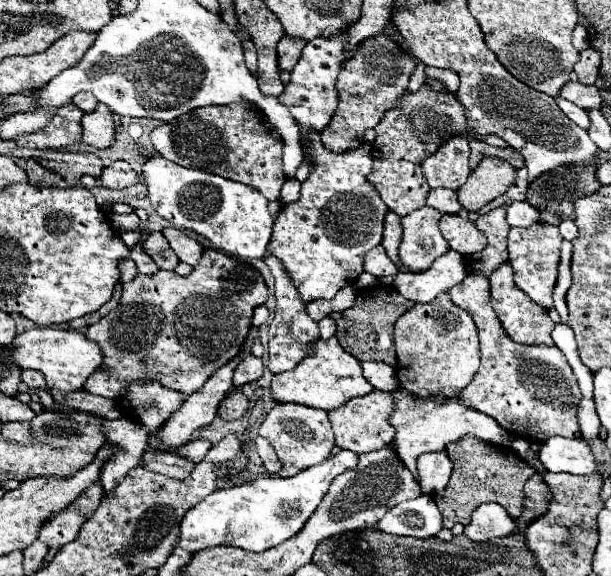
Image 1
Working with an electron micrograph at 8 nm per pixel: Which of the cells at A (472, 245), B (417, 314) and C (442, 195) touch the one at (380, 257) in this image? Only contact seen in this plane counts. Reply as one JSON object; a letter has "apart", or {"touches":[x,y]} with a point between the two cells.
{"A":"apart","B":"apart","C":"apart"}

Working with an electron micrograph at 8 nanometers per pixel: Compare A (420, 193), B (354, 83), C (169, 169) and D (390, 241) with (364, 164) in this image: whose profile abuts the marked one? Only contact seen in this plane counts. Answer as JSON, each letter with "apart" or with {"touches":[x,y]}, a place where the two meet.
{"A":{"touches":[373,184]},"B":{"touches":[335,151]},"C":{"touches":[270,236]},"D":{"touches":[383,227]}}

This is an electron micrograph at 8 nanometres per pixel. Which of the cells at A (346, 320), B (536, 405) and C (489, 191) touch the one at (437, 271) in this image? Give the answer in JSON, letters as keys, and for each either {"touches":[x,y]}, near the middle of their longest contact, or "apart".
{"A":{"touches":[402,294]},"B":{"touches":[457,283]},"C":"apart"}

